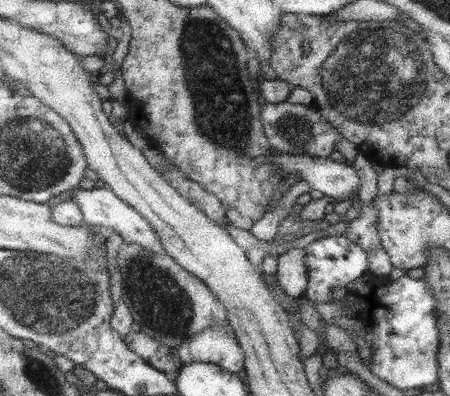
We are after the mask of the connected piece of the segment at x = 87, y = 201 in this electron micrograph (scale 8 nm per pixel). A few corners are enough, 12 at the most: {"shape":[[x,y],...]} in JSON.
{"shape":[[110,187],[72,199],[87,225],[166,253],[153,226]]}

